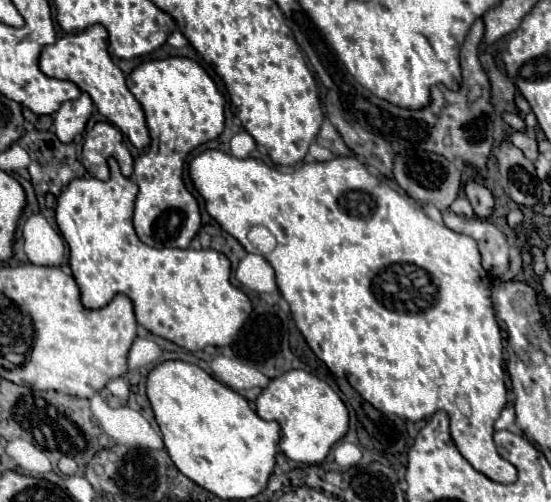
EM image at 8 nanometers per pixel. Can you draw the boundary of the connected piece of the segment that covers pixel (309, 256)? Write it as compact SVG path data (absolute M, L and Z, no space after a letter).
M205 151L197 155L189 163L189 177L199 191L199 195L205 199L207 213L229 233L233 235L248 253L259 252L247 239L247 231L251 225L265 225L275 237L277 237L277 249L262 256L271 263L275 269L277 287L283 295L283 299L291 307L293 321L297 329L303 333L307 345L313 349L313 353L329 367L331 373L339 375L343 373L353 389L361 393L365 401L369 401L375 409L379 409L385 415L399 415L409 421L419 421L435 411L443 409L451 417L451 437L459 449L459 453L483 475L497 483L513 483L517 479L517 469L505 461L493 443L493 423L497 421L499 413L507 405L507 389L505 389L505 371L503 371L503 337L501 329L495 321L493 303L491 303L491 277L481 267L481 257L477 251L477 243L473 237L451 231L447 225L437 223L425 215L425 211L411 201L409 195L397 193L387 183L377 179L367 171L367 167L357 157L335 157L329 161L317 161L317 163L303 163L293 173L281 173L273 167L267 167L261 159L237 159L223 151Z

